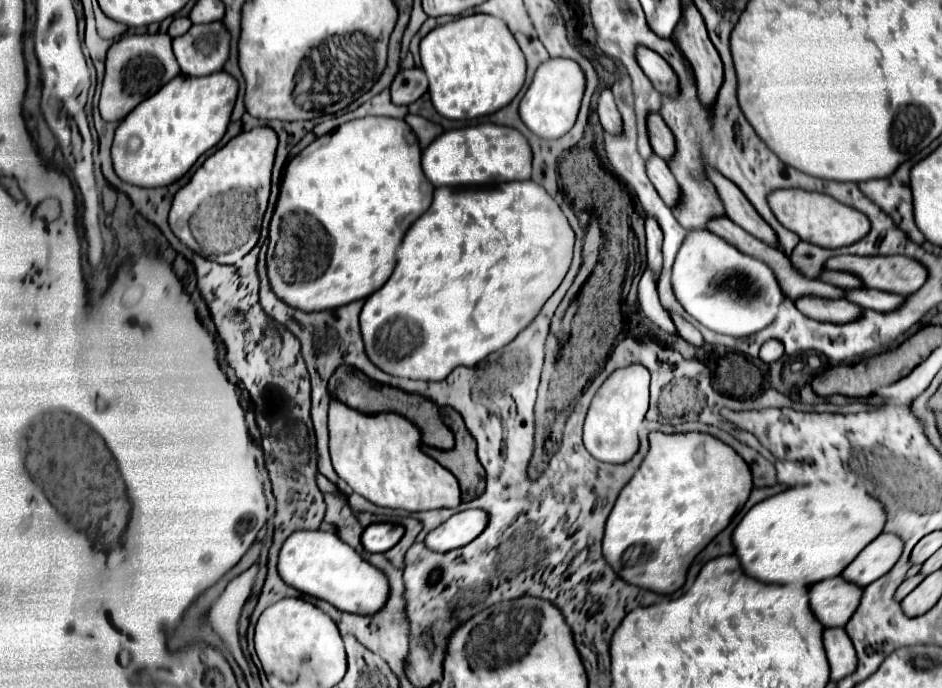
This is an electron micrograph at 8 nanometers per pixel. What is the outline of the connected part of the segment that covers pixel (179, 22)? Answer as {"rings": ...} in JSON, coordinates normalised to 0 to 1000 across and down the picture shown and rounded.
{"rings":[[[186,26],[182,32],[182,38],[179,38],[179,52],[188,55],[188,52],[196,49],[201,41],[203,41],[203,29],[201,26]]]}

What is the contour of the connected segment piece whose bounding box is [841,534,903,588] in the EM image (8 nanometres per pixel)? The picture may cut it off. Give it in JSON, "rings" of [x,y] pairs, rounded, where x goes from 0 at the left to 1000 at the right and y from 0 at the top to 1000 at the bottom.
{"rings":[[[933,776],[925,791],[920,791],[912,808],[893,831],[899,846],[912,849],[914,855],[935,840],[959,802],[959,788],[950,776]]]}

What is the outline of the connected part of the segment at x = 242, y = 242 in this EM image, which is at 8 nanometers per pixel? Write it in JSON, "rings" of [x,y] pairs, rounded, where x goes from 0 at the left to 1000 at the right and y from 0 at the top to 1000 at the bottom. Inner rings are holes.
{"rings":[[[269,186],[224,224],[186,282],[179,311],[184,340],[199,360],[230,384],[249,384],[264,369],[275,349],[277,317],[273,314],[279,314],[286,291],[292,215],[294,198],[288,186]],[[266,337],[271,337],[271,352],[264,352]]]}

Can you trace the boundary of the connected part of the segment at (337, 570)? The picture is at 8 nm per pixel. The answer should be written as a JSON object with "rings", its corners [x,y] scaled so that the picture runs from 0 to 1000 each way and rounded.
{"rings":[[[315,770],[311,773],[296,799],[294,817],[296,837],[311,855],[343,869],[360,887],[375,892],[400,890],[413,863],[411,840],[404,828],[387,817],[370,791],[364,791],[356,773],[345,770]]]}

